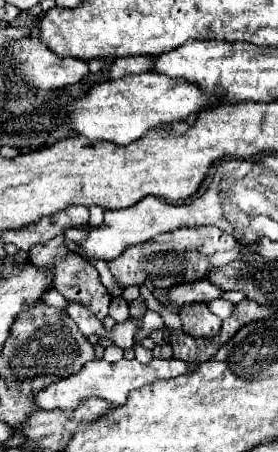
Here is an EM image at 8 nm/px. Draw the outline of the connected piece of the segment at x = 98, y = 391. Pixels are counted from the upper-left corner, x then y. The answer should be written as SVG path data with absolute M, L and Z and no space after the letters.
M153 358L147 364L141 364L137 360L119 360L115 364L109 364L105 360L91 360L87 362L85 368L81 368L77 374L71 374L69 378L55 382L51 386L47 386L47 390L41 390L41 394L35 396L37 406L43 410L53 410L53 408L63 408L63 410L73 410L75 406L79 406L83 400L97 396L107 400L111 406L121 406L125 404L125 396L131 390L143 388L155 380L169 380L169 378L177 378L181 374L189 374L195 370L195 364L171 358L171 360L161 360L161 358Z

